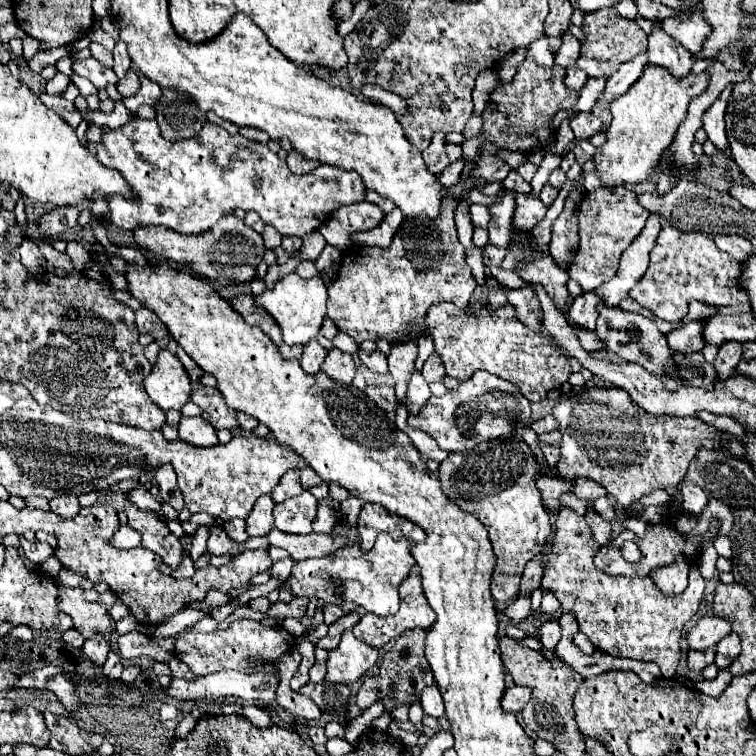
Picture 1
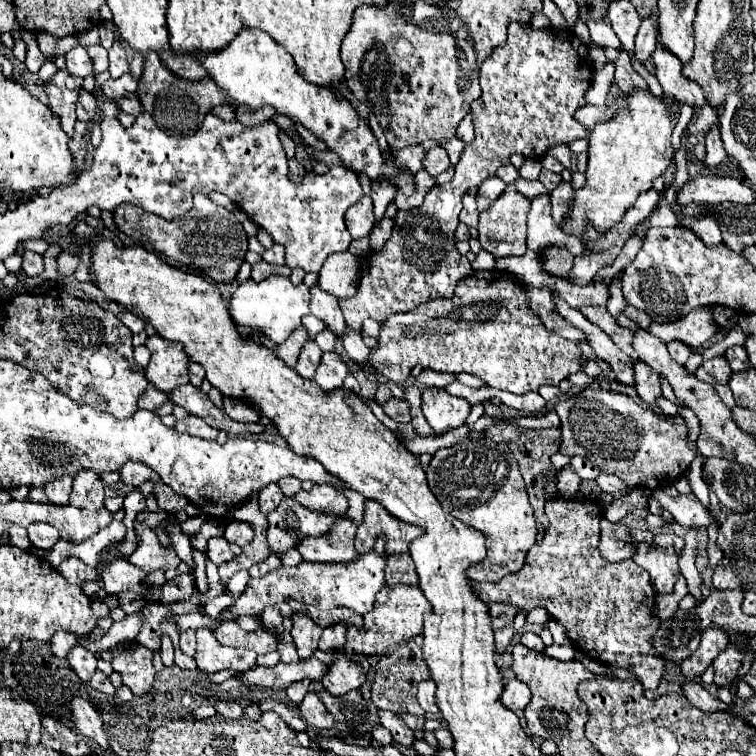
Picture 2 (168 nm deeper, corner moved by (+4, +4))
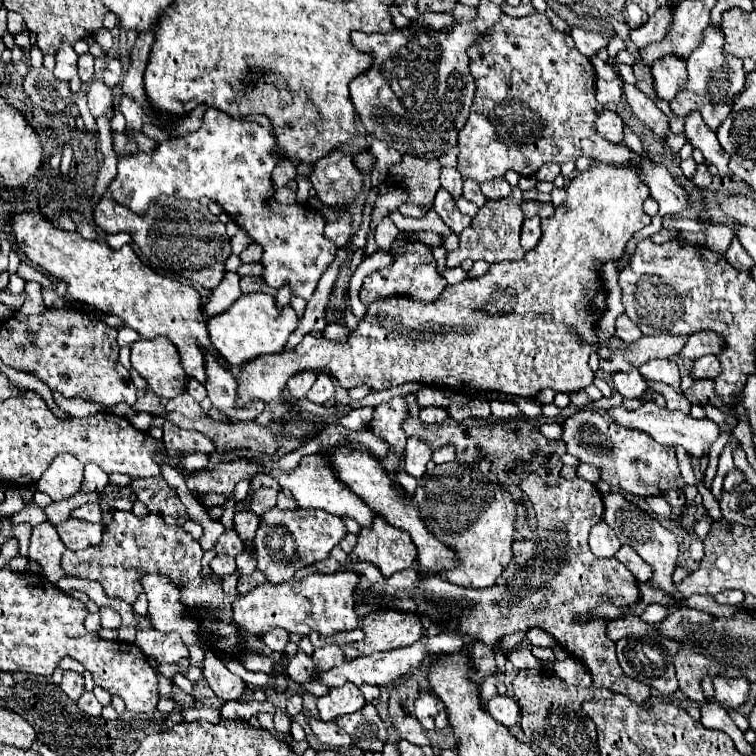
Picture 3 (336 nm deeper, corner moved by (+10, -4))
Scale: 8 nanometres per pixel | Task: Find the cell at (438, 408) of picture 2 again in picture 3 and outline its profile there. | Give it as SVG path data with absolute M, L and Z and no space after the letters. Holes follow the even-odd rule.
M425 407L425 409L421 409L419 419L421 419L423 423L427 423L427 425L431 425L431 423L441 423L441 421L447 419L447 411L445 411L443 407Z

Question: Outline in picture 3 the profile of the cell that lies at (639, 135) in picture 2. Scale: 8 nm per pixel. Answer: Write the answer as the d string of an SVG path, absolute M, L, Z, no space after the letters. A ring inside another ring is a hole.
M595 161L591 169L579 173L567 187L567 199L565 203L561 203L559 207L555 207L555 215L551 215L549 219L543 219L541 221L541 229L543 229L543 235L541 235L541 241L537 243L535 249L527 251L525 257L521 261L505 261L505 263L493 263L489 267L489 271L483 275L483 277L477 277L477 279L465 279L457 285L447 285L441 293L441 297L437 297L437 301L431 301L431 303L423 303L423 301L413 301L413 297L381 297L377 301L373 301L369 307L367 307L367 313L365 317L357 323L357 329L349 329L349 339L347 343L335 343L335 341L327 341L325 337L321 339L315 339L311 335L307 335L295 349L292 351L284 350L281 353L273 355L261 355L253 361L241 366L235 374L235 381L237 381L237 407L247 407L249 401L265 401L265 403L271 403L271 401L277 401L277 393L281 393L287 385L287 379L305 371L305 369L313 369L313 371L325 371L325 373L331 373L341 387L345 389L351 389L351 387L357 387L357 385L369 385L373 391L381 391L381 389L389 389L389 387L395 387L395 385L403 385L403 383L423 383L423 385L433 385L433 387L445 387L445 389L457 389L457 393L469 393L469 395L477 395L477 393L485 393L485 391L491 391L491 393L511 393L511 395L517 395L517 397L535 397L541 389L555 389L555 391L561 391L561 393L575 393L587 385L593 383L593 371L589 369L587 365L587 359L589 359L589 353L597 351L599 347L599 339L593 331L593 327L599 323L599 319L603 317L607 305L605 305L605 299L607 299L607 287L601 279L601 271L599 271L599 265L605 265L605 263L617 263L621 261L621 257L625 255L625 247L627 243L631 241L633 233L641 231L645 225L651 223L651 217L643 211L643 201L649 197L649 189L647 185L643 185L643 181L639 179L637 171L633 171L631 167L615 167L615 165L605 165L601 161ZM575 327L579 333L581 333L581 343L579 343L579 337L575 333L571 333L569 329Z

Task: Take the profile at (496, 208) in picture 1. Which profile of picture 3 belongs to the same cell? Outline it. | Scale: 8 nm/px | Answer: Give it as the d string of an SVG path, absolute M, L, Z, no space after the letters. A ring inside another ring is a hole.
M463 181L463 197L473 201L477 207L483 207L487 203L487 197L481 193L477 181Z

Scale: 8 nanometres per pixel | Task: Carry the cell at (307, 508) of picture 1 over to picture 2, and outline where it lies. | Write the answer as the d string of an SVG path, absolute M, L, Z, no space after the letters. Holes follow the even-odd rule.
M283 497L283 501L267 515L267 519L267 539L271 553L285 553L287 549L293 549L303 537L323 535L335 523L333 515L309 511L293 497Z

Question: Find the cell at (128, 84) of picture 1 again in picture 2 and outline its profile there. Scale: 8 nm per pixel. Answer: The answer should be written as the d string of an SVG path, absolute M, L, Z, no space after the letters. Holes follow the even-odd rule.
M127 73L119 79L109 79L107 83L103 83L101 93L107 99L119 99L119 97L127 97L129 93L135 93L135 85L137 85L137 81Z

